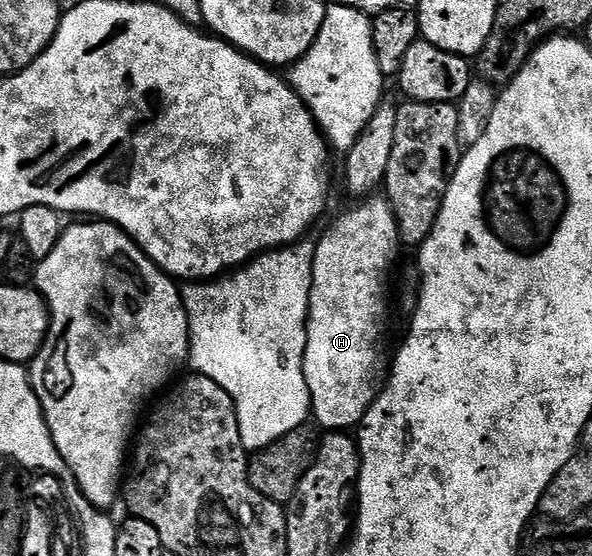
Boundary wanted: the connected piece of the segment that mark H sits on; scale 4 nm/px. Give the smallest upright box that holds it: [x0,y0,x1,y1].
[304,197,400,433]

